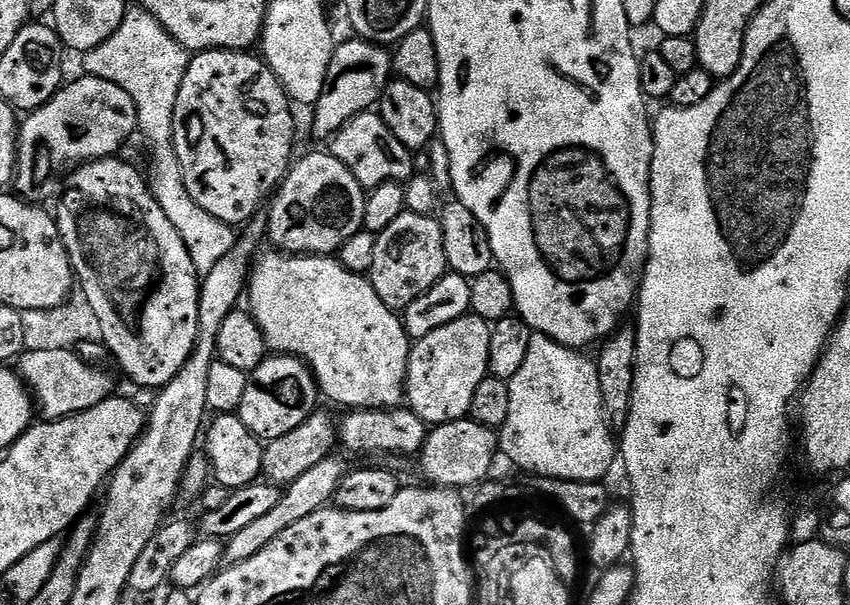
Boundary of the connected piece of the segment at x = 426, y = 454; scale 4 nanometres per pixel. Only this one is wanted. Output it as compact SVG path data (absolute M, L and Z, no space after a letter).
M471 418L455 420L449 424L435 425L424 440L424 447L418 453L420 468L429 485L438 488L465 490L473 484L479 486L489 479L488 471L498 460L497 429L487 428Z

